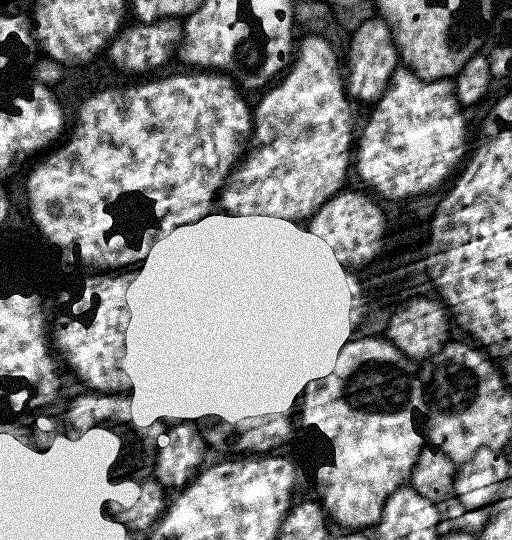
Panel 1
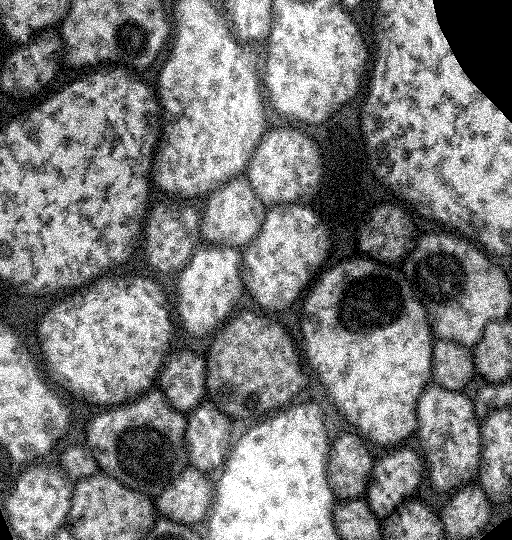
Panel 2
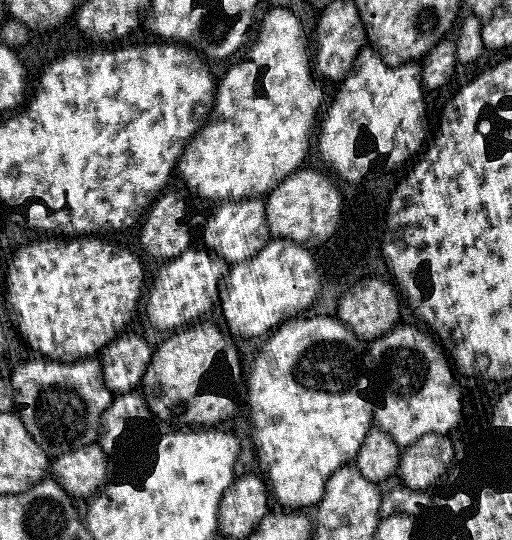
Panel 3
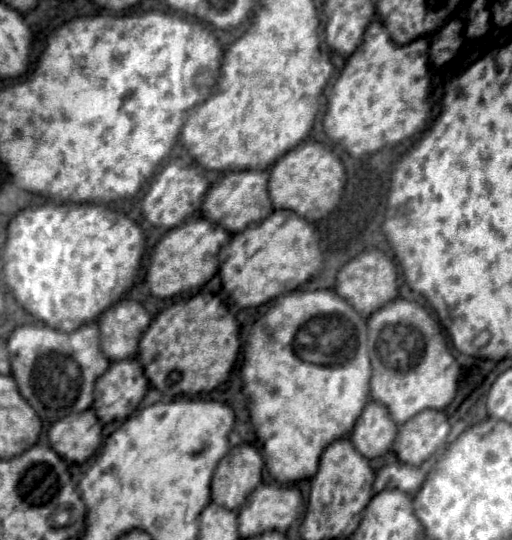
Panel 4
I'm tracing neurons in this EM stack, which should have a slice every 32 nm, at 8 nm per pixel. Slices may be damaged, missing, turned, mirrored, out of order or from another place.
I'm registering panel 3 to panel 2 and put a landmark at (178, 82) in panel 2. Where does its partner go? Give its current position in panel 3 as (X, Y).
(241, 87)

